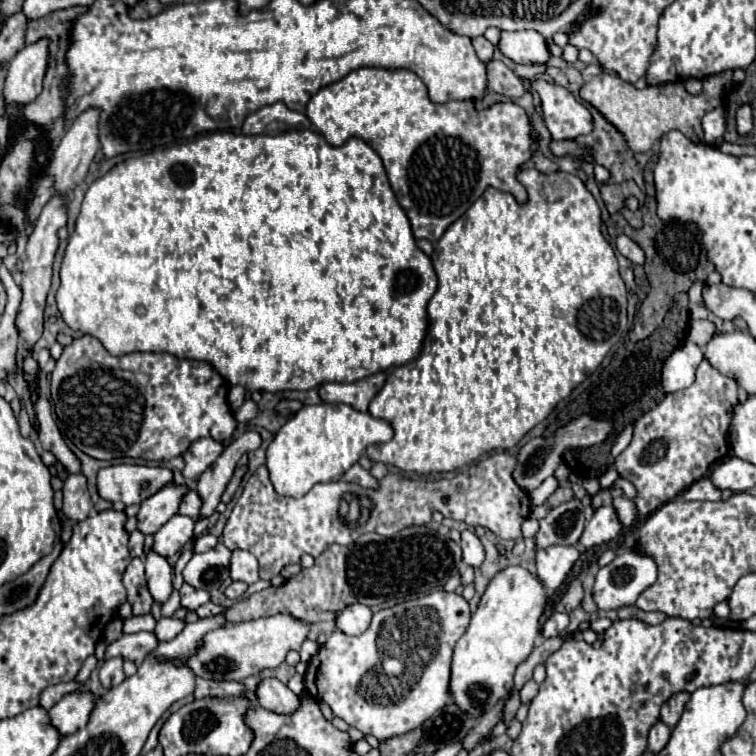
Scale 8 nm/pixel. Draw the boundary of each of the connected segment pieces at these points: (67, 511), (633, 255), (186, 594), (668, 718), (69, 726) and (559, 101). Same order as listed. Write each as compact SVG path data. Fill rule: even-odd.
M71 474L63 486L63 514L73 522L81 522L89 516L91 508L93 504L89 498L85 476Z
M617 236L617 240L615 240L615 244L617 244L617 250L625 256L625 258L629 258L633 264L645 264L645 254L643 254L643 250L629 238L629 236Z
M187 584L181 586L179 596L181 596L181 608L187 608L187 610L197 610L201 604L209 602L209 594L205 590L195 590L193 586L187 586Z
M687 692L671 696L671 698L663 704L659 720L661 720L661 722L665 722L669 728L673 728L673 726L679 722L679 718L681 718L681 714L683 714L683 710L685 710L685 704L687 704L687 702L689 702L689 694L687 694Z
M77 690L73 694L63 696L49 710L49 718L51 718L51 724L65 736L65 734L73 734L75 730L83 728L93 708L95 708L95 696L91 692Z
M531 80L543 102L543 118L553 140L577 138L593 130L589 110L573 98L573 94L561 86L545 80Z

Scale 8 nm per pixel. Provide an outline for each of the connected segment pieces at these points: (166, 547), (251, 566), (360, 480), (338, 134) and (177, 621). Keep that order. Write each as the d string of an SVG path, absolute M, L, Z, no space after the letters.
M175 514L161 530L155 532L153 550L165 558L175 556L193 540L193 526L193 518L183 518L181 514Z
M235 550L231 558L231 578L253 584L259 580L257 558L247 550Z
M359 464L351 466L351 468L345 472L343 480L355 482L355 484L359 484L361 488L369 488L369 490L377 490L377 488L379 488L379 482L377 482L367 470L363 470Z
M359 68L313 94L307 104L307 116L331 146L341 146L347 138L359 136L381 156L389 184L407 212L415 238L437 242L447 226L461 218L489 186L513 194L519 204L527 202L527 190L517 180L517 172L531 158L531 144L539 140L539 134L531 128L525 110L513 102L499 102L481 112L471 100L433 104L425 84L411 70Z
M161 618L161 620L157 622L155 636L157 636L159 642L171 640L171 638L175 638L175 636L183 630L183 626L185 626L185 622L183 622L181 618Z

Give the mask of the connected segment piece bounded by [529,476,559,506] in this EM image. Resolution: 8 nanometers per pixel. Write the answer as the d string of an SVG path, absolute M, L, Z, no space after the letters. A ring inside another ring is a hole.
M551 476L551 478L547 478L535 492L531 492L529 496L531 496L531 500L533 500L533 504L535 506L541 506L541 504L545 504L547 502L547 498L557 490L557 486L559 486L559 482L555 480L555 476Z

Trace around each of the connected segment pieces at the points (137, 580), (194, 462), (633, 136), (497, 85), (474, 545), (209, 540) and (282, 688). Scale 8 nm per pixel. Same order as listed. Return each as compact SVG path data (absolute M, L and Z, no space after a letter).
M133 558L131 564L127 566L125 574L123 574L123 584L127 590L127 600L133 606L133 614L141 616L141 614L149 614L151 606L153 606L153 598L147 590L147 580L145 580L145 568L141 558Z
M201 438L191 446L191 450L183 456L187 466L183 470L183 476L187 480L197 480L223 452L223 446L211 438Z
M731 70L705 78L703 80L703 92L699 96L691 96L681 82L673 84L661 84L661 86L647 86L643 90L633 88L629 82L623 82L615 74L603 72L601 76L591 78L581 88L581 98L587 100L591 106L595 106L607 122L611 122L625 138L627 146L633 152L647 152L651 146L661 140L663 134L669 130L683 132L691 142L701 144L703 142L703 128L701 128L701 116L707 114L709 108L717 108L723 102L723 96L727 94L731 86Z
M489 60L487 64L487 86L493 92L505 94L509 98L519 98L523 94L523 84L519 80L519 76L509 70L501 60Z
M473 530L461 532L461 550L463 550L463 562L477 568L485 560L485 550L481 540L473 534Z
M205 532L203 536L199 536L199 538L195 540L195 552L207 552L207 550L215 548L215 544L217 544L217 542L219 542L219 538L217 538L217 536L213 536L213 534Z
M267 678L257 688L257 700L263 708L291 716L299 708L299 696L293 694L283 682L275 678Z

